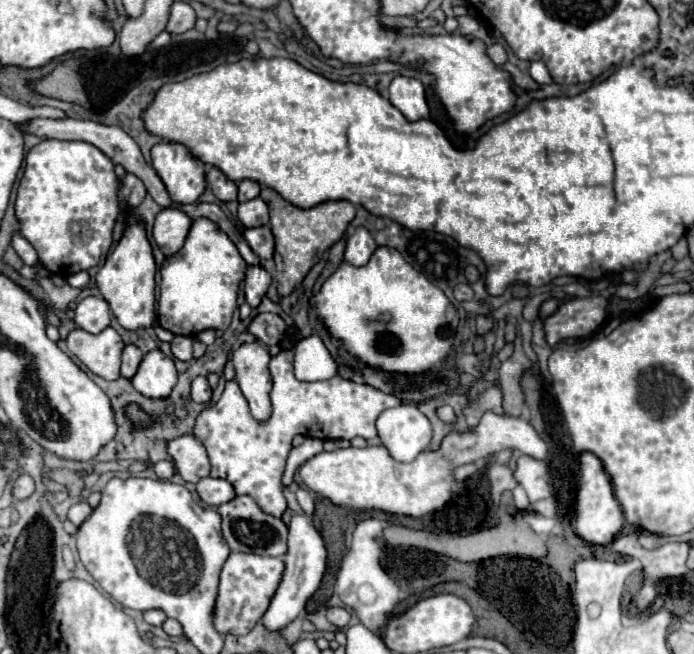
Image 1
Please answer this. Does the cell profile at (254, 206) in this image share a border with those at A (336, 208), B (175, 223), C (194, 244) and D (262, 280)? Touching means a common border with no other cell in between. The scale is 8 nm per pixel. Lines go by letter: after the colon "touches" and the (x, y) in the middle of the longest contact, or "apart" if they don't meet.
A: touches (267, 208)
B: apart
C: apart
D: apart

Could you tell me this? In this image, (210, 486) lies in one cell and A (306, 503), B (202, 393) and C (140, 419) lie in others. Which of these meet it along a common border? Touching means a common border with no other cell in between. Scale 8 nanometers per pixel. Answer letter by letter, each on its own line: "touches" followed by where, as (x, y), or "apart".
A: apart
B: apart
C: apart

